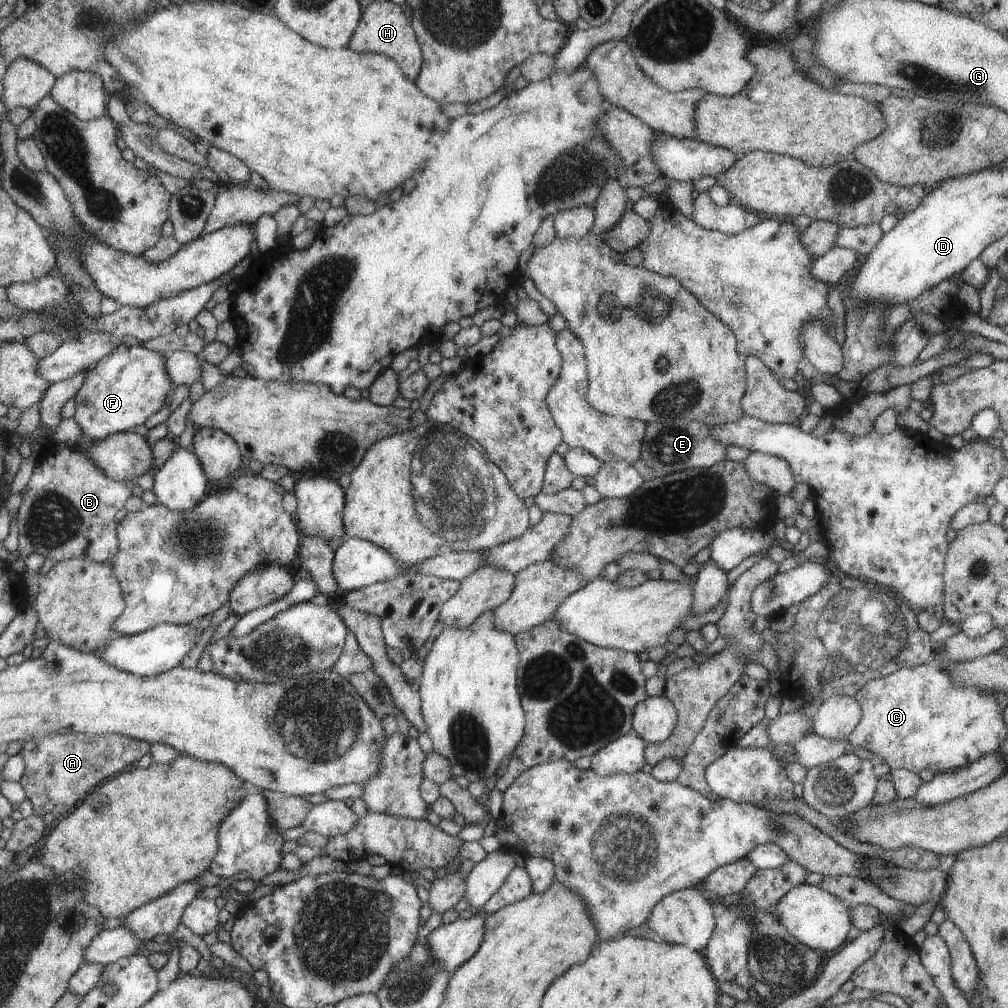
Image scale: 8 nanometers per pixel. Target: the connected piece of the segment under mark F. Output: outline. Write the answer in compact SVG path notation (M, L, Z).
M127 335L115 354L103 358L91 368L81 390L76 394L75 418L85 436L91 440L104 440L118 432L129 431L143 424L151 414L163 406L171 379L164 364L165 356L151 352L143 342Z

